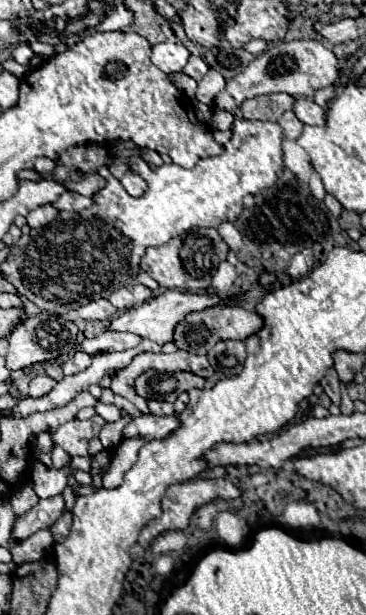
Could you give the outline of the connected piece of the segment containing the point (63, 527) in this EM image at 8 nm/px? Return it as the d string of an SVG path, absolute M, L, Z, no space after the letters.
M66 511L50 529L54 535L54 543L60 543L60 539L64 539L64 535L68 535L70 527L72 527L72 511Z

